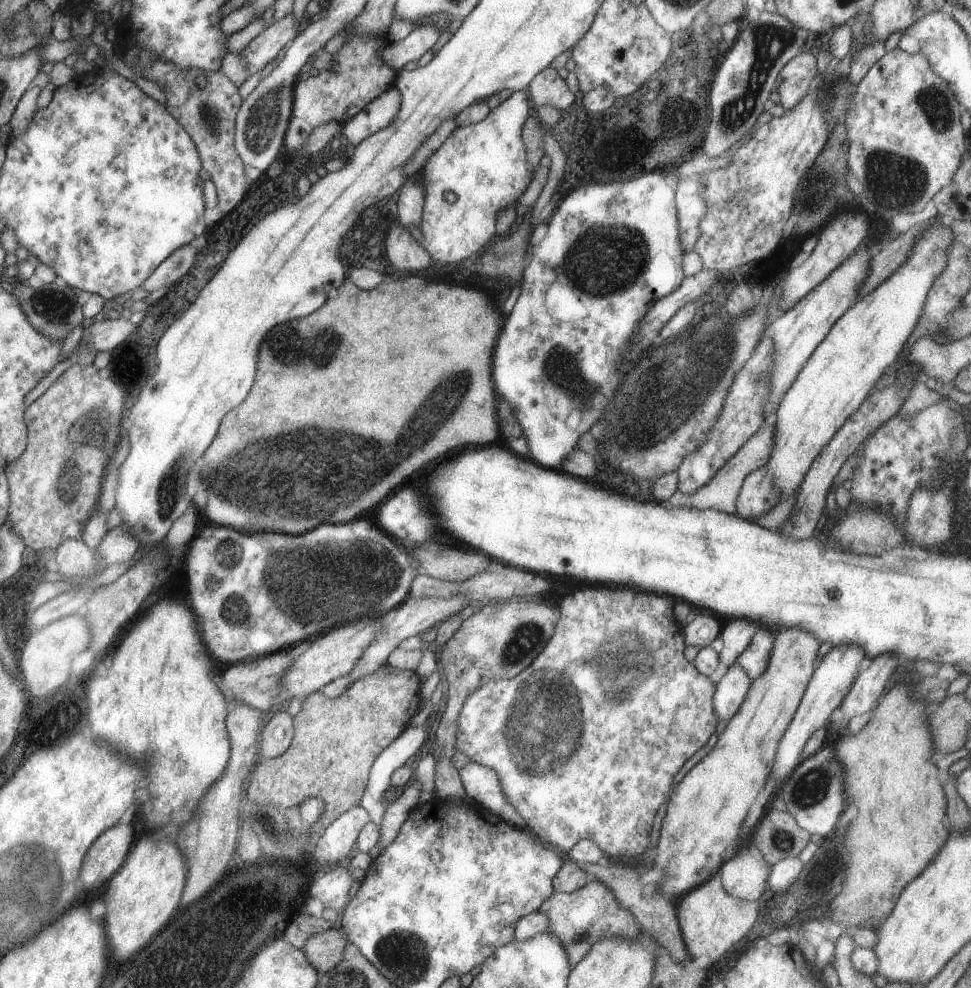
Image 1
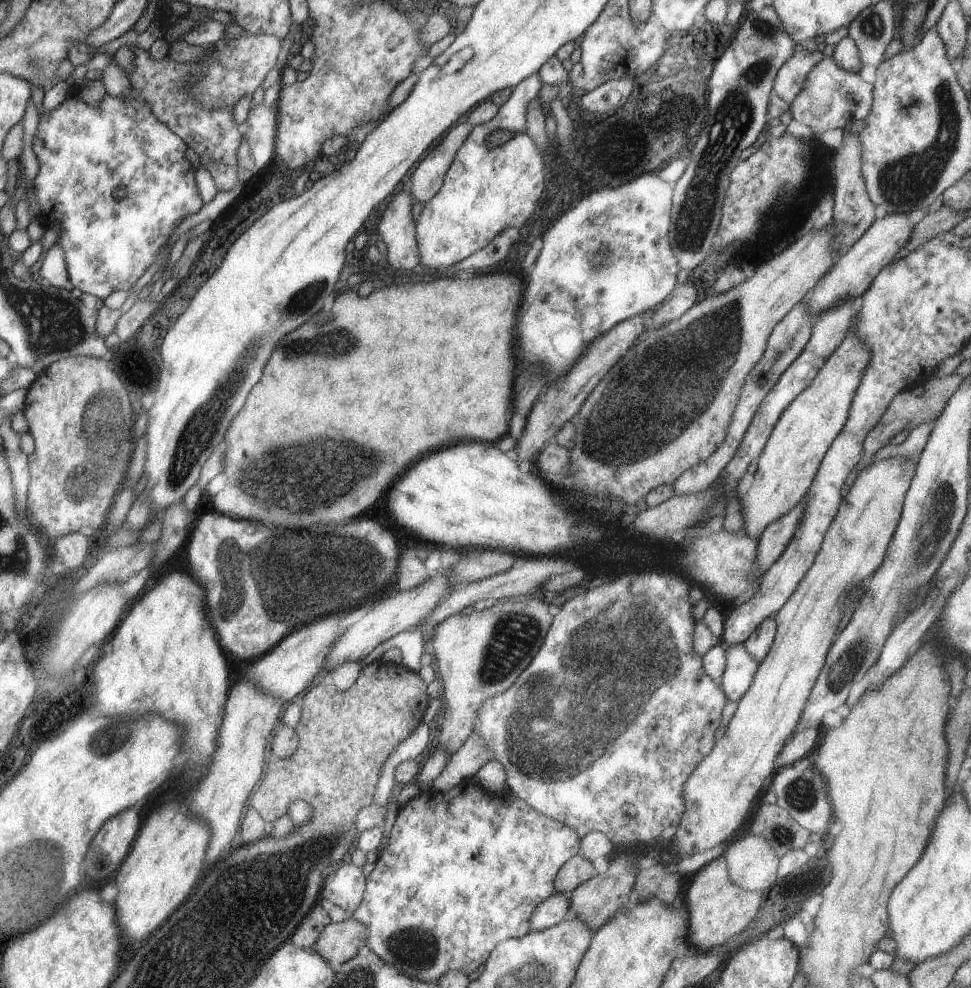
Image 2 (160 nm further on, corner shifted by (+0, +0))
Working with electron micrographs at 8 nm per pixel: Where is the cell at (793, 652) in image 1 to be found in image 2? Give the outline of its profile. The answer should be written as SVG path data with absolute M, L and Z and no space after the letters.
M920 454L911 457L901 455L868 463L867 467L858 472L848 494L843 497L836 516L825 532L813 565L796 587L794 594L775 614L777 631L774 642L759 664L750 688L742 698L739 698L738 707L727 726L726 733L715 741L711 754L708 754L688 777L683 790L687 810L682 821L671 833L672 849L679 856L692 856L696 852L714 848L720 842L730 840L735 832L742 828L754 800L764 788L764 780L775 773L774 760L780 749L799 726L805 704L840 630L843 599L846 599L870 574L874 574L884 560L889 542L900 520L905 494L915 475L919 456Z

